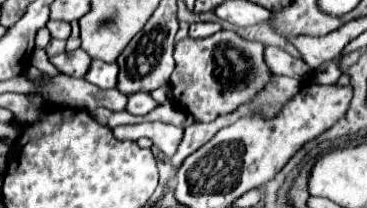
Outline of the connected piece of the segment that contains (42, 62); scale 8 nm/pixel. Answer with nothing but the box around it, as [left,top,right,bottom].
[30,47,60,75]

